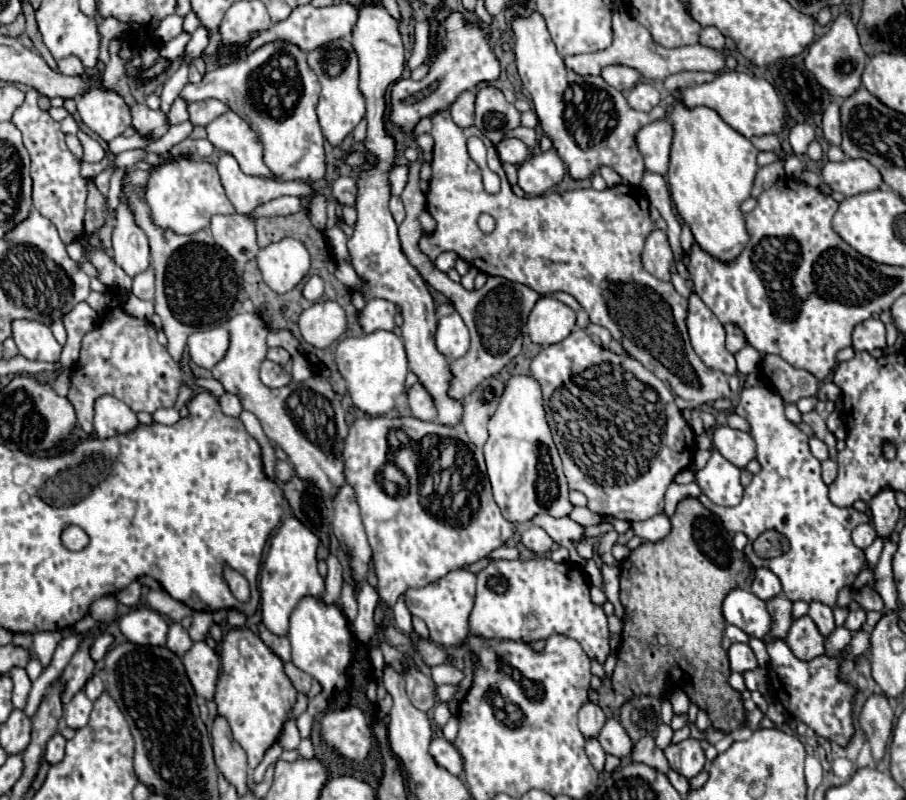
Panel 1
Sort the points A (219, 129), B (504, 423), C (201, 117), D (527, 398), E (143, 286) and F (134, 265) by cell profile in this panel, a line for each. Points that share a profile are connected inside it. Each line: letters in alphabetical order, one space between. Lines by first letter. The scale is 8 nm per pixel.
A
B D
C
E
F

